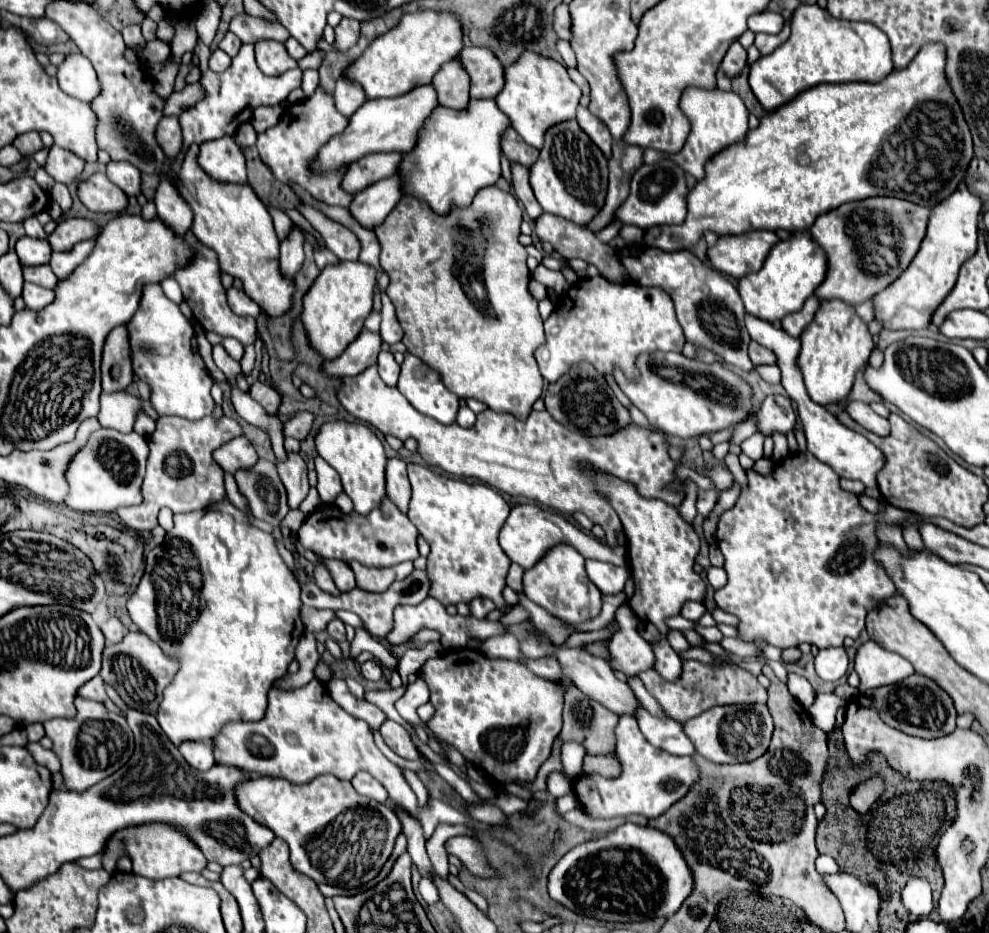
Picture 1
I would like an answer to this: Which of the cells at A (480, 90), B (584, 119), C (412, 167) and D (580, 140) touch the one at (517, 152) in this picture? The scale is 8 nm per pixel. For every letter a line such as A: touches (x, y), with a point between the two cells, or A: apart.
A: apart
B: apart
C: touches (502, 138)
D: touches (535, 160)

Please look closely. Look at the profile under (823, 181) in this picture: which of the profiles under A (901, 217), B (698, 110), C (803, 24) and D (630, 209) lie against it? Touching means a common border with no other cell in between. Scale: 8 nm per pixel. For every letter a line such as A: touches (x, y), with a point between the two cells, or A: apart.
A: touches (870, 197)
B: touches (719, 152)
C: touches (830, 82)
D: touches (674, 224)

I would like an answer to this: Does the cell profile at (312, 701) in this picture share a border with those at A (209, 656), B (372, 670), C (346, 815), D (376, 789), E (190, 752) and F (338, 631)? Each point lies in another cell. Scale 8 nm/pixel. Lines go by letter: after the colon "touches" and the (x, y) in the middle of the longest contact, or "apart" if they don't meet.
A: touches (246, 721)
B: apart
C: touches (311, 780)
D: touches (375, 779)
E: touches (212, 752)
F: apart

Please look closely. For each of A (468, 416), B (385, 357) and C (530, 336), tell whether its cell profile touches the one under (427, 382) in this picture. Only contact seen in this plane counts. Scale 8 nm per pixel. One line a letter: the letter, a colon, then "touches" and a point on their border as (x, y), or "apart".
A: touches (457, 411)
B: touches (398, 375)
C: touches (445, 384)

